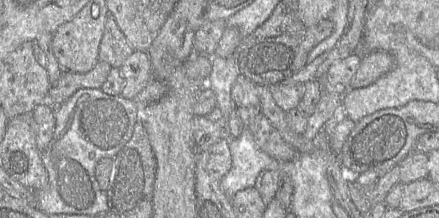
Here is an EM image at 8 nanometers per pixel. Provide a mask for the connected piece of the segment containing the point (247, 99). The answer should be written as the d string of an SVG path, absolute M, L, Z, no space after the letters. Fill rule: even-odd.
M242 74L232 85L231 98L233 108L237 111L245 127L261 113L257 84Z

